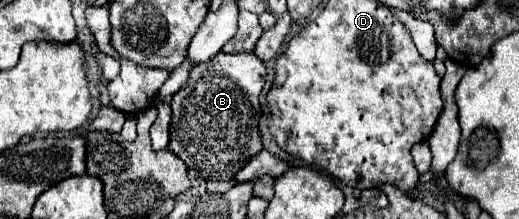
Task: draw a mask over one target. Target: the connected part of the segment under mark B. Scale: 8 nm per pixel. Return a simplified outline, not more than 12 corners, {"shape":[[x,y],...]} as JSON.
{"shape":[[219,52],[171,96],[169,148],[205,180],[261,150],[265,64]]}

